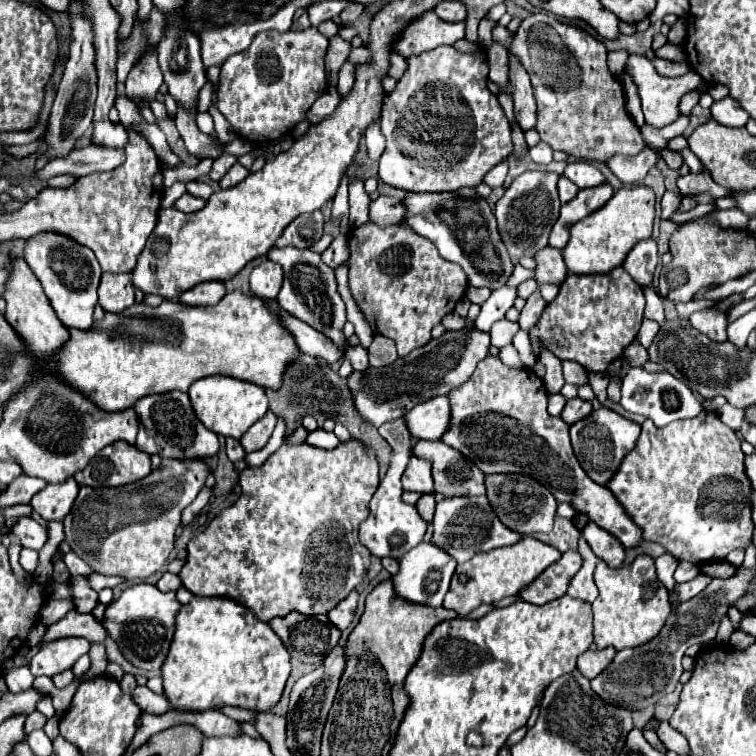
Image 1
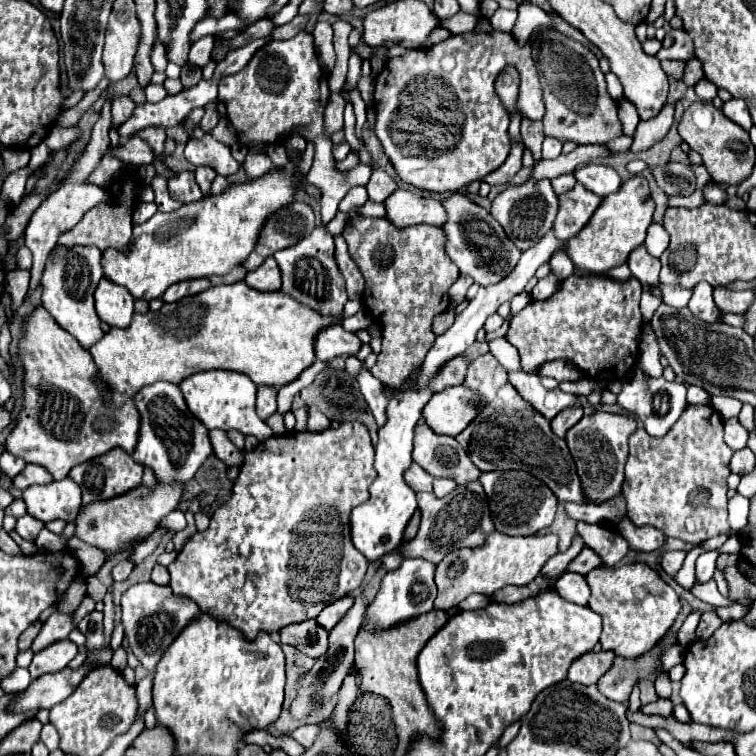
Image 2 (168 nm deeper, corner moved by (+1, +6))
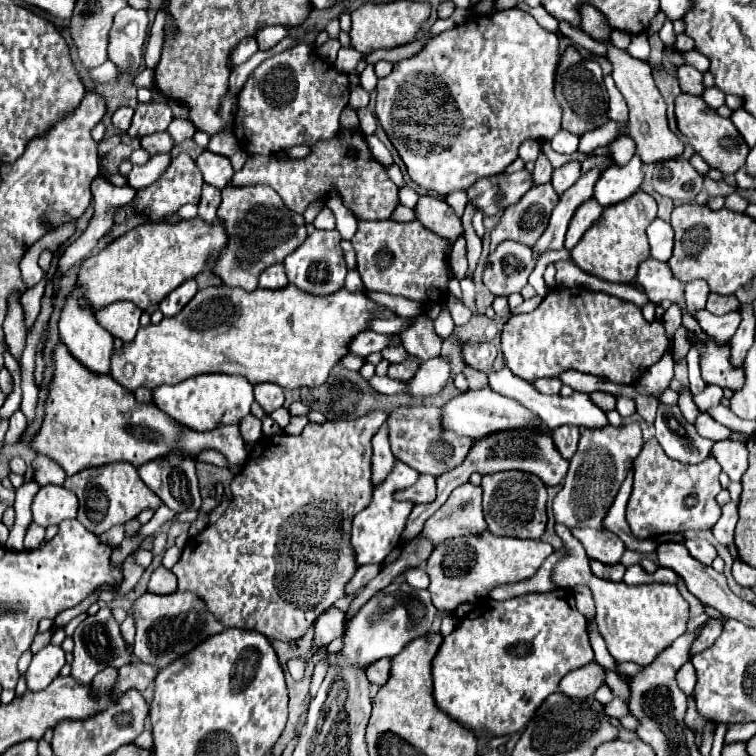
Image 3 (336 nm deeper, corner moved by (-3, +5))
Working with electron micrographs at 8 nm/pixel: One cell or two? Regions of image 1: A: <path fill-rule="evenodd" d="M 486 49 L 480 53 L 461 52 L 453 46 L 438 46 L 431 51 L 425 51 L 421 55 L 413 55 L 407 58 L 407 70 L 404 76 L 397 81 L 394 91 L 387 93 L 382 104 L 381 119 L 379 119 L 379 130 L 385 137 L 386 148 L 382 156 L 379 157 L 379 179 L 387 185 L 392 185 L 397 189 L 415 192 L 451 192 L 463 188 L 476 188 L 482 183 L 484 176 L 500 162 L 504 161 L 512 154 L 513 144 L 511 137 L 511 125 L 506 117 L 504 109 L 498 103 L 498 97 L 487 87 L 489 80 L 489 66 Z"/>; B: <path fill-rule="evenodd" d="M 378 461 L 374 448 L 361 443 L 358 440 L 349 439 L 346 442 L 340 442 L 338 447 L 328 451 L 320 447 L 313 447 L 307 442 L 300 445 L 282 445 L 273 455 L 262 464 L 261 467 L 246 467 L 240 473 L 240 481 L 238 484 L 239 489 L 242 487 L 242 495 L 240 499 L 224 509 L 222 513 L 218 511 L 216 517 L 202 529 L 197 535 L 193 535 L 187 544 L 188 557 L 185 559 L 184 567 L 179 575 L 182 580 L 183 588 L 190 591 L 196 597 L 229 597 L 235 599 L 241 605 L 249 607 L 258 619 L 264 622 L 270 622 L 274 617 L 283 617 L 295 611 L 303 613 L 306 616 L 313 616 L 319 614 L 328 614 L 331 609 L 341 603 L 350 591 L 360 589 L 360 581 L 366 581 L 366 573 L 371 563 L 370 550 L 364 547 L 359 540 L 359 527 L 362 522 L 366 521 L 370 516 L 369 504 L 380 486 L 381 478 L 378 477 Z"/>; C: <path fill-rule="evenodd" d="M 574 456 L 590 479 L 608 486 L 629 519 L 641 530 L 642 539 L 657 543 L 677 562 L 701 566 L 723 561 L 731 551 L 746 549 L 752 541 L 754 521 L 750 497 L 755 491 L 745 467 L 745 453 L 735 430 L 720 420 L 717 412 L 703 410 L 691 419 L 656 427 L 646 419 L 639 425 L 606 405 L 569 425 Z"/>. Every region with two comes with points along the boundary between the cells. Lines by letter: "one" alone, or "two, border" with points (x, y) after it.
A: one
B: one
C: two, border (641, 425), (635, 444), (623, 457), (619, 467), (610, 476), (606, 483), (607, 485)

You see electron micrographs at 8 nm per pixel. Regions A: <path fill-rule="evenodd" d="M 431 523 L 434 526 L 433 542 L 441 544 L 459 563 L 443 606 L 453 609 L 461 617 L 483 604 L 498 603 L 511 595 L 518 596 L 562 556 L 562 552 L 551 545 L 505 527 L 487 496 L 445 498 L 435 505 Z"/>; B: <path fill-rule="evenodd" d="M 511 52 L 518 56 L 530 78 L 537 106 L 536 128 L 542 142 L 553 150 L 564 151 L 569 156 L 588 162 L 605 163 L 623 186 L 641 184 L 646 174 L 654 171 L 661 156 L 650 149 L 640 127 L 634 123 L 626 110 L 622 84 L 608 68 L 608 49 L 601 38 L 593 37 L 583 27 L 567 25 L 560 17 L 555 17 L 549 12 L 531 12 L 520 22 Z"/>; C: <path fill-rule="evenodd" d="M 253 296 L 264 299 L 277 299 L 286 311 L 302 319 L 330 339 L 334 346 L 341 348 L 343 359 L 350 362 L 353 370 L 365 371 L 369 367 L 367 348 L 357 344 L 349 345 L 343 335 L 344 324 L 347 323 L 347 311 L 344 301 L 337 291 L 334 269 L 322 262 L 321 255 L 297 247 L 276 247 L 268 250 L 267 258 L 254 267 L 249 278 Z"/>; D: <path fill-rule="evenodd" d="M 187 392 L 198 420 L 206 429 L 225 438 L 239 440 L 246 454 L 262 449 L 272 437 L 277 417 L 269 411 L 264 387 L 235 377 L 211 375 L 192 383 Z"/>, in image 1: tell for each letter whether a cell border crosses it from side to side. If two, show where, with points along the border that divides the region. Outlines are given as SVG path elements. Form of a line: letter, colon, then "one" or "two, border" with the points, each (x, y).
A: two, border (525, 536), (513, 544), (476, 552), (459, 564)
B: two, border (649, 149), (646, 148), (636, 155), (614, 155), (605, 163)
C: two, border (266, 258), (276, 262), (283, 271), (282, 283), (275, 296), (276, 298)
D: two, border (268, 411), (250, 426), (239, 439)

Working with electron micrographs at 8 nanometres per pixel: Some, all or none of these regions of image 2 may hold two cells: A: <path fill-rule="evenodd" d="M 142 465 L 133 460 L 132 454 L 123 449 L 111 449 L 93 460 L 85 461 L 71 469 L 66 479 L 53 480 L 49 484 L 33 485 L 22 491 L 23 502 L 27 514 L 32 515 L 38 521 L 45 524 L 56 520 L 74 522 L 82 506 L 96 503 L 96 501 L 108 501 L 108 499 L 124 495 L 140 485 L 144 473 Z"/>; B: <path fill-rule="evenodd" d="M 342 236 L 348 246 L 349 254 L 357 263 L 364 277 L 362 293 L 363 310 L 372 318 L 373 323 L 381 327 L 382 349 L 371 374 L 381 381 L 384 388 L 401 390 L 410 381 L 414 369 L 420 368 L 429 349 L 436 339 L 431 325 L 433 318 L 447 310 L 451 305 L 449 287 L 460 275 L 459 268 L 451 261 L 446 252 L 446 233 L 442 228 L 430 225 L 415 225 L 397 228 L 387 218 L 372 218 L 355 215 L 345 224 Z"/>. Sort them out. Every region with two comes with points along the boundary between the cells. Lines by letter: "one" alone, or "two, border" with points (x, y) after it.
A: two, border (68, 475), (80, 489), (80, 503), (82, 505)
B: one

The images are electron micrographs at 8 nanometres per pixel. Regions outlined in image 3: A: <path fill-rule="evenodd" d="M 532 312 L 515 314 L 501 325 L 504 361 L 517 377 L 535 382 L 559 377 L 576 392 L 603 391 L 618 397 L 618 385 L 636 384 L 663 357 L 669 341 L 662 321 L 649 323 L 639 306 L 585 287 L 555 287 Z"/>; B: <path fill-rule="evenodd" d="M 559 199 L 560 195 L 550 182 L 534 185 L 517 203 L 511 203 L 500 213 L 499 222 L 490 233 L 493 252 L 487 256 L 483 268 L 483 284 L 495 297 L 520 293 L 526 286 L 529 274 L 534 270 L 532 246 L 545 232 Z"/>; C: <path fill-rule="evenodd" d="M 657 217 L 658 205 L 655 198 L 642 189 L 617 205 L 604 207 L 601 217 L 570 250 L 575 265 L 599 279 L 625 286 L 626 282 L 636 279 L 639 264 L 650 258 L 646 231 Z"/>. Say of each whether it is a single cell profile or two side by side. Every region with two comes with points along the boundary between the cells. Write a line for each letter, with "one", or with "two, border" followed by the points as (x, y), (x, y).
A: two, border (558, 376), (564, 370), (571, 368), (603, 377), (610, 382), (618, 384)
B: two, border (531, 247), (524, 243), (504, 241), (498, 243), (492, 249)
C: one

